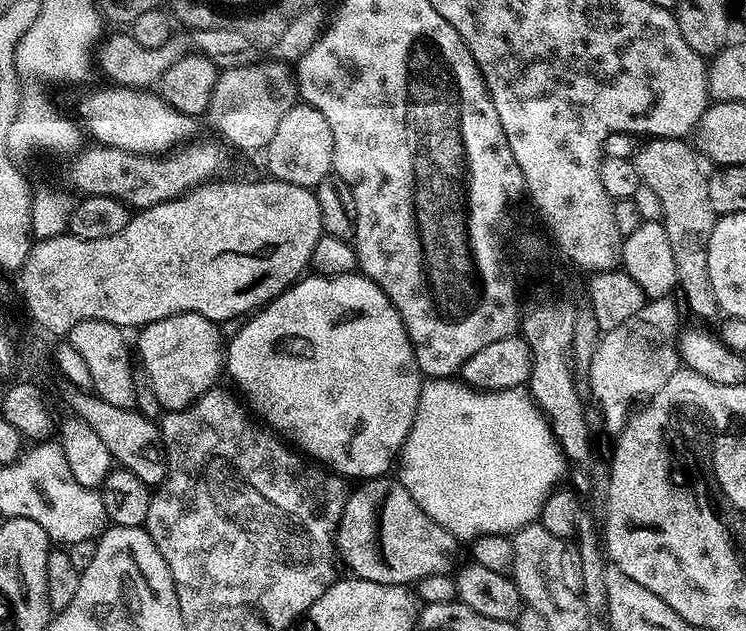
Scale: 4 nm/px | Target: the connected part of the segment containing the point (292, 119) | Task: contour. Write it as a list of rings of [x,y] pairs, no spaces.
[[[297,102],[278,122],[277,133],[268,143],[264,155],[273,179],[290,182],[303,188],[314,188],[332,172],[335,156],[334,138],[327,122],[318,110],[309,104]]]

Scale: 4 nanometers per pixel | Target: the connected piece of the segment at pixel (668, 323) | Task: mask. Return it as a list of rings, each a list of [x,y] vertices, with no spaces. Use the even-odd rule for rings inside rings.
[[[671,295],[657,300],[648,300],[642,306],[642,310],[638,310],[638,314],[626,318],[626,322],[621,322],[619,326],[614,326],[614,330],[603,333],[599,337],[600,345],[593,352],[592,362],[588,368],[588,382],[592,386],[593,396],[600,403],[604,424],[612,434],[618,434],[624,429],[624,423],[637,402],[651,398],[655,392],[662,390],[662,386],[666,386],[666,382],[670,382],[670,378],[674,378],[674,374],[682,367],[678,347],[678,337],[682,331],[680,325],[682,308],[677,301],[676,305],[673,300]]]

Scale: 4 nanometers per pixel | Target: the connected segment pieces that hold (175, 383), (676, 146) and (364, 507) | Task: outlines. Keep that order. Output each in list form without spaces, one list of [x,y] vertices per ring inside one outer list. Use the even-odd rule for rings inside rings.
[[[179,312],[176,316],[167,316],[162,318],[158,322],[153,324],[146,324],[143,328],[139,329],[138,336],[140,336],[140,356],[138,352],[139,363],[142,363],[146,366],[146,374],[150,378],[150,386],[154,390],[154,394],[158,394],[158,402],[160,403],[161,409],[177,412],[183,408],[189,408],[196,399],[199,398],[202,394],[206,394],[210,389],[217,387],[218,381],[216,380],[226,368],[226,340],[225,337],[220,337],[220,328],[221,325],[214,320],[207,320],[202,318],[202,314],[194,314],[193,312]]]
[[[657,136],[644,143],[636,150],[636,169],[641,185],[654,190],[654,198],[660,203],[660,220],[674,254],[676,287],[684,295],[683,307],[700,320],[712,320],[721,315],[721,310],[714,298],[714,286],[710,286],[708,269],[710,234],[714,234],[718,219],[714,206],[710,206],[710,162],[684,138]]]
[[[373,478],[353,487],[336,528],[339,559],[358,580],[383,584],[415,585],[430,574],[449,574],[457,567],[461,541],[446,526],[438,526],[410,498],[410,490],[399,479]]]

